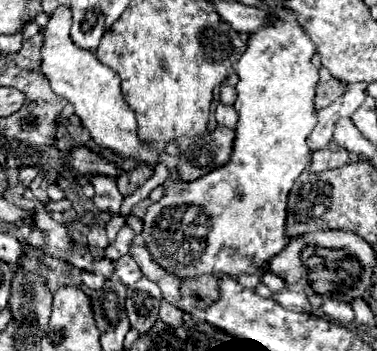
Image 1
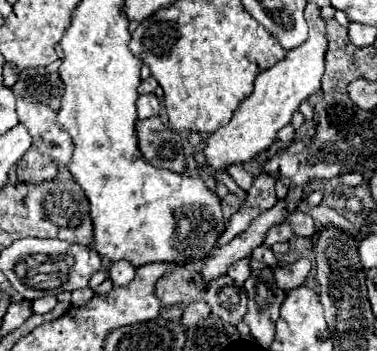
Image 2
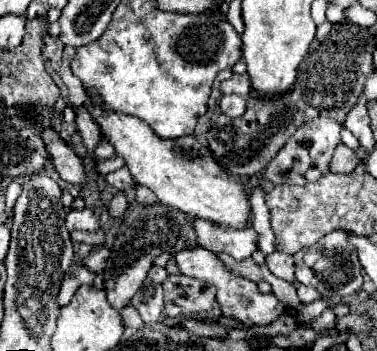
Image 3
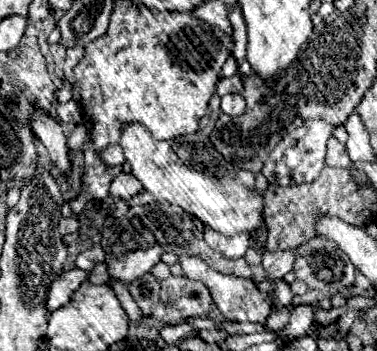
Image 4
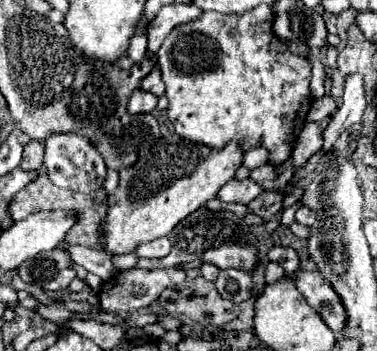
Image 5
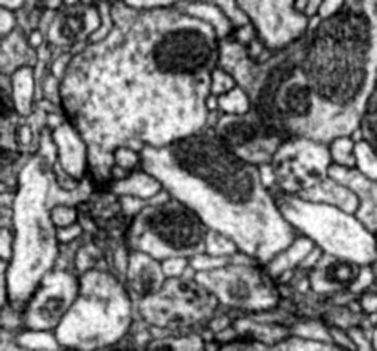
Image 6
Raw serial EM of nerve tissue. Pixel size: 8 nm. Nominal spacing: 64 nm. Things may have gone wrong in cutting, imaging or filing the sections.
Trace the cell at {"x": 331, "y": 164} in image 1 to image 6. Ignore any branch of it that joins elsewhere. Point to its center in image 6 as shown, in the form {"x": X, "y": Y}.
{"x": 342, "y": 150}

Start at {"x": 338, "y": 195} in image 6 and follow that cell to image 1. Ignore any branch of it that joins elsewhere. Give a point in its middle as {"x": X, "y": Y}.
{"x": 370, "y": 203}

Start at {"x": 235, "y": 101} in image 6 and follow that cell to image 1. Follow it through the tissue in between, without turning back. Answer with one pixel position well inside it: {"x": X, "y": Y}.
{"x": 226, "y": 115}

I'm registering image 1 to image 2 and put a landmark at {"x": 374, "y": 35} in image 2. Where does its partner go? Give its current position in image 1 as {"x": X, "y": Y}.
{"x": 1, "y": 44}

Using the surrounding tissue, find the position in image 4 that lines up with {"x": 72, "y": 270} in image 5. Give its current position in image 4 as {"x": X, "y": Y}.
{"x": 300, "y": 270}

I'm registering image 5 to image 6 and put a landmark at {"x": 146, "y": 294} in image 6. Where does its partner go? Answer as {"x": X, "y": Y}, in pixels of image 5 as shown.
{"x": 235, "y": 296}

